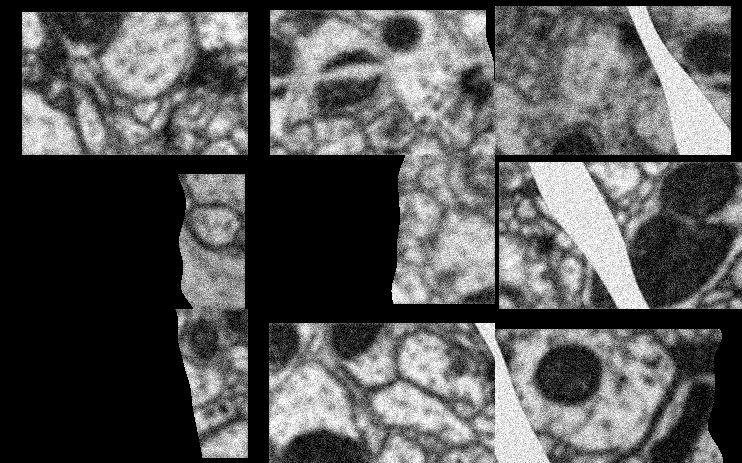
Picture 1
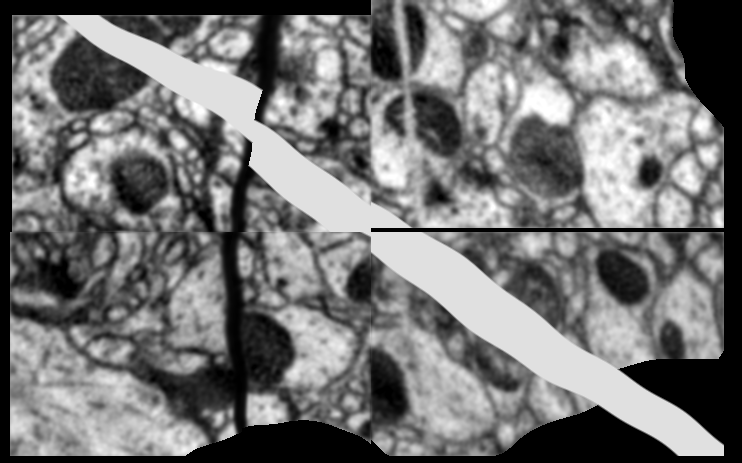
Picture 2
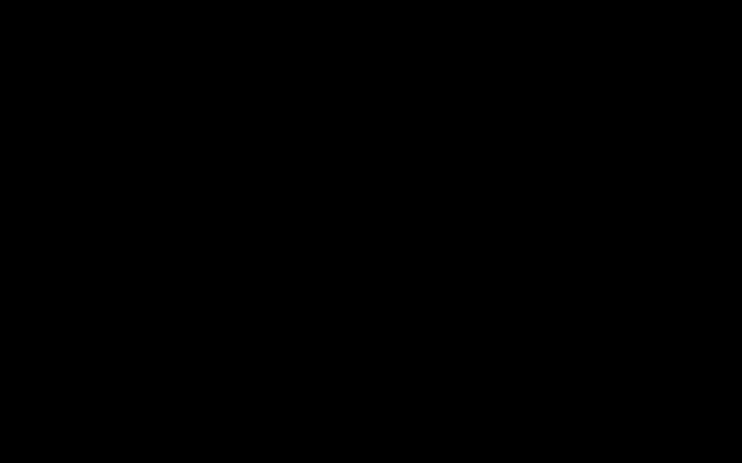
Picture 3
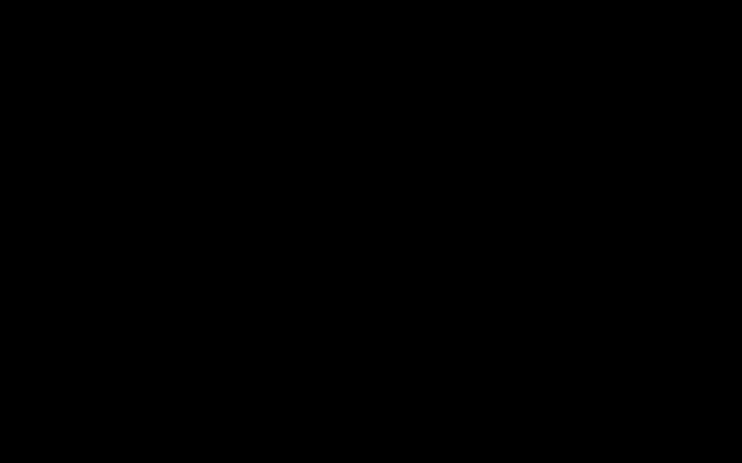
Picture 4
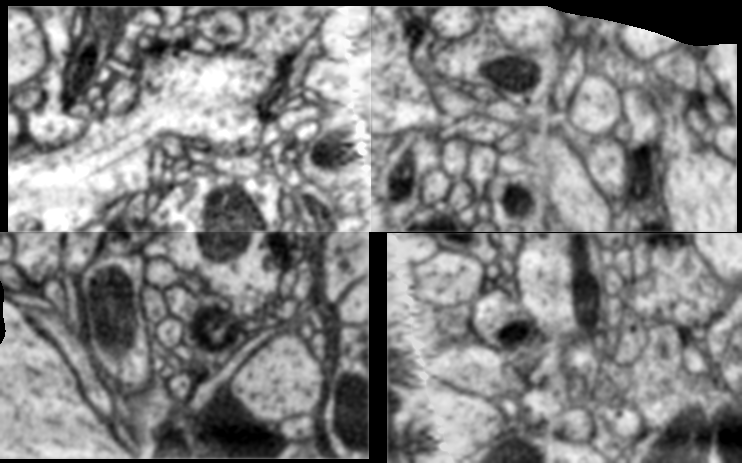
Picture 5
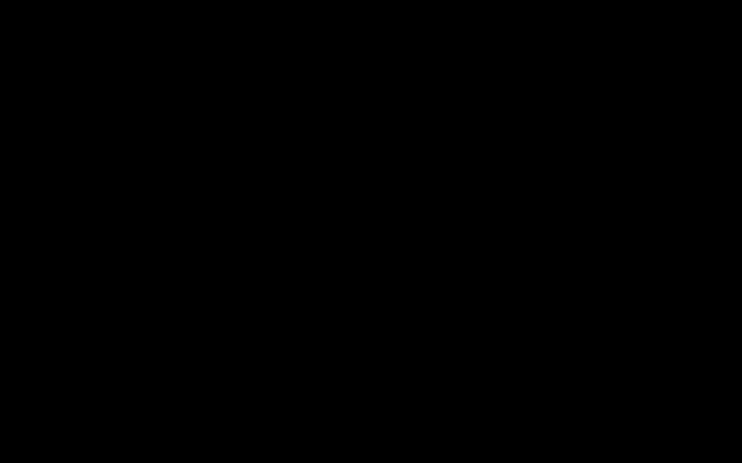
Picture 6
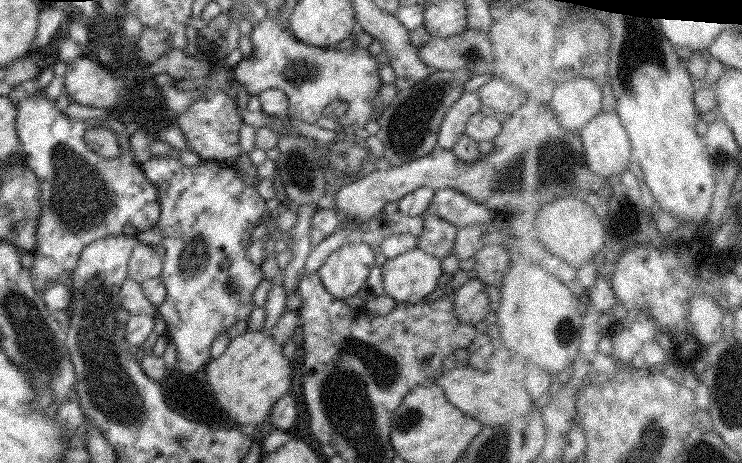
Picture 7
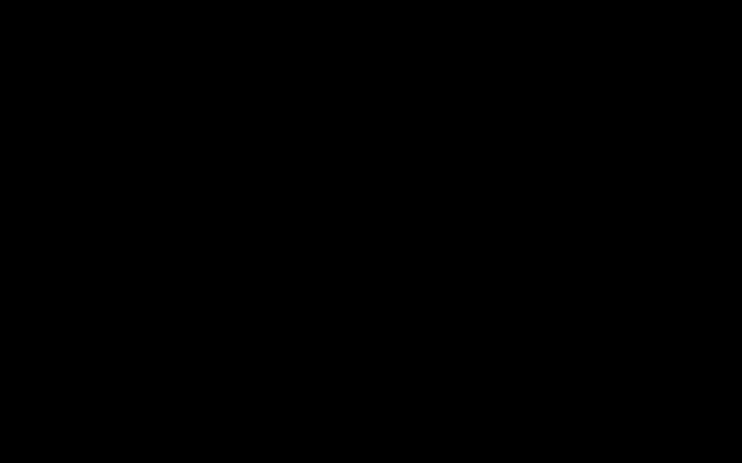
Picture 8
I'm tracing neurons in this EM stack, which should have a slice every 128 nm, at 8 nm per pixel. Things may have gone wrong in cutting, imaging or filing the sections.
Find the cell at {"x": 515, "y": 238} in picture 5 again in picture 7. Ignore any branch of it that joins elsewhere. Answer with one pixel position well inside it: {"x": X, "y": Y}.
{"x": 493, "y": 263}

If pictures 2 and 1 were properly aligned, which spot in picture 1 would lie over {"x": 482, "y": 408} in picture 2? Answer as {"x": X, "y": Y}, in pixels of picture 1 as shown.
{"x": 443, "y": 207}

